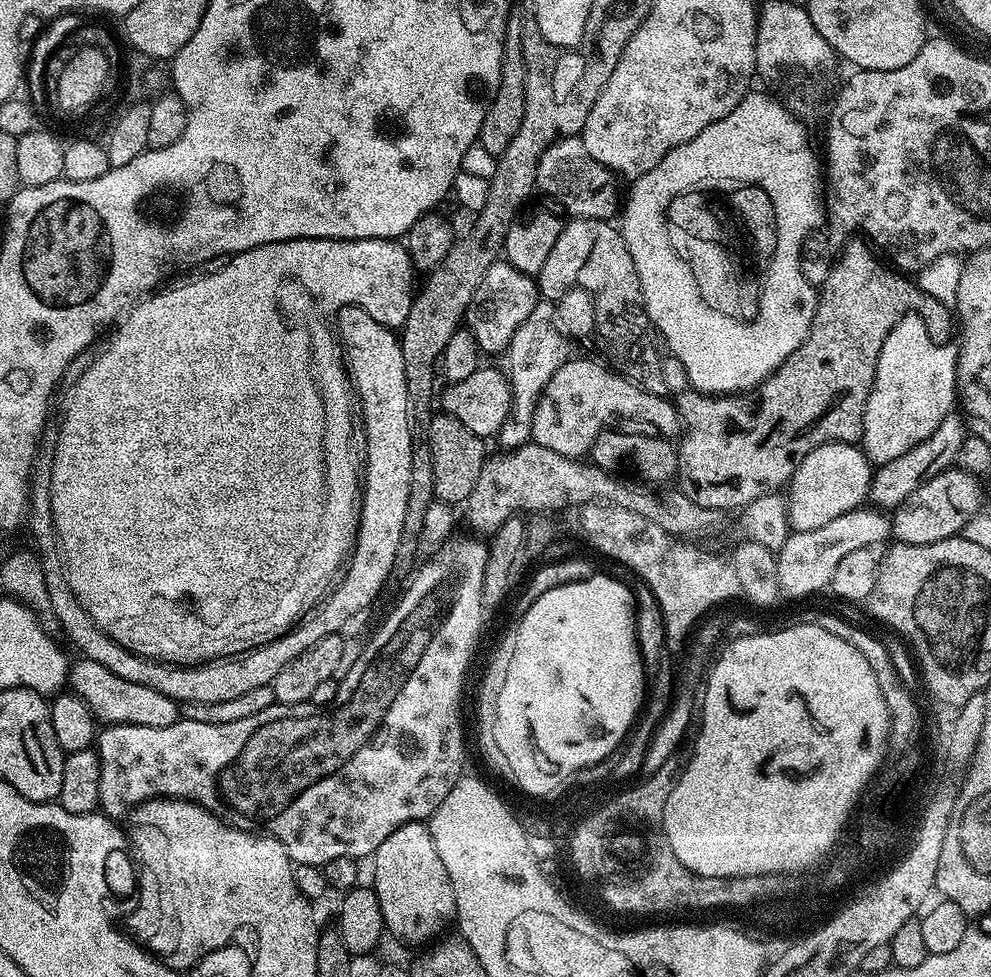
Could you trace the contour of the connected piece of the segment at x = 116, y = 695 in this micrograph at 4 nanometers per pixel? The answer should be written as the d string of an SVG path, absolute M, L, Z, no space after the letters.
M77 659L70 668L70 688L75 695L83 697L92 710L92 715L97 721L109 724L137 724L138 726L154 726L161 728L162 726L174 726L174 722L181 719L180 705L175 700L166 698L166 694L158 694L158 690L150 690L150 686L138 686L135 682L126 682L126 678L118 678L118 674L114 674L110 670L106 670L106 666L102 666L99 662Z

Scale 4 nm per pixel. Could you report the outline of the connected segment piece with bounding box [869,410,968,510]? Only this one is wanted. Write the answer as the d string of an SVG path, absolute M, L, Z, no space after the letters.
M956 410L948 412L946 418L942 418L942 422L928 438L914 445L906 454L892 458L890 462L879 465L873 471L869 499L881 509L897 509L928 477L949 469L956 462L956 456L967 435L968 427L965 417Z

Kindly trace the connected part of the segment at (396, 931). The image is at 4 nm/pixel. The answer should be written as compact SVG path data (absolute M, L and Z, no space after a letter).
M423 821L404 823L398 830L394 830L394 833L390 834L390 837L386 838L386 841L382 842L378 850L373 853L372 862L374 862L372 889L382 909L385 931L390 936L392 934L400 941L412 944L426 941L429 943L439 937L442 934L440 932L448 924L451 925L456 916L457 906L454 888L450 883L450 876L442 863L442 858L438 857L431 829Z

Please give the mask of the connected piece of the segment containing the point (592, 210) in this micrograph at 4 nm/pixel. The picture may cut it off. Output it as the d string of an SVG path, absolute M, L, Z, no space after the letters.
M567 136L561 140L555 140L553 144L548 145L547 150L542 154L538 162L538 170L536 171L536 187L542 193L545 192L552 200L557 200L562 207L569 213L572 218L582 220L606 220L611 221L612 215L617 215L618 202L616 206L616 184L613 173L608 168L602 166L602 162L598 162L594 158L590 158L590 154L586 150L583 139L580 136Z

